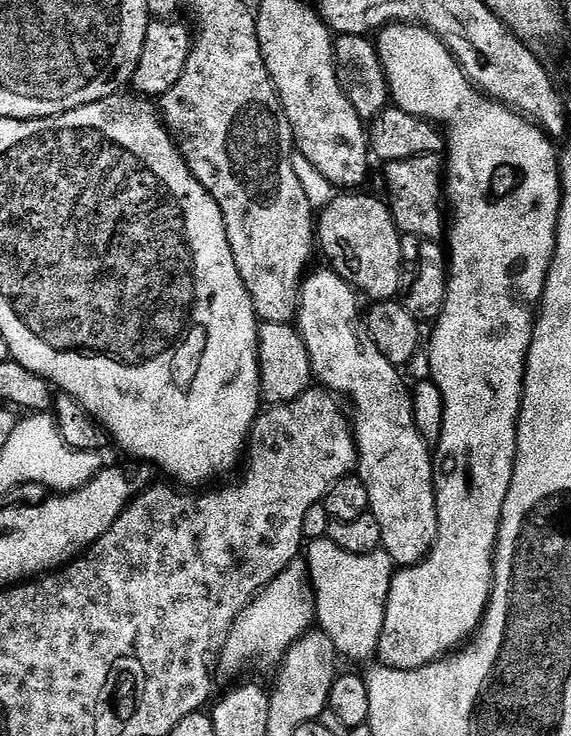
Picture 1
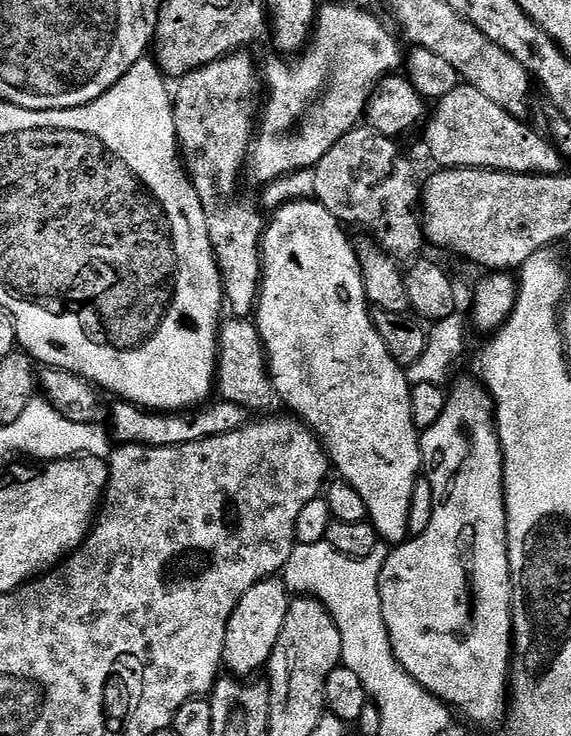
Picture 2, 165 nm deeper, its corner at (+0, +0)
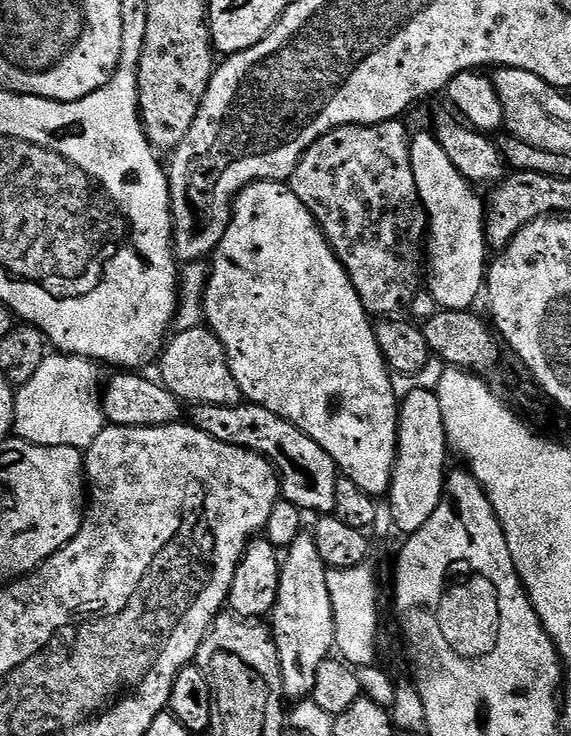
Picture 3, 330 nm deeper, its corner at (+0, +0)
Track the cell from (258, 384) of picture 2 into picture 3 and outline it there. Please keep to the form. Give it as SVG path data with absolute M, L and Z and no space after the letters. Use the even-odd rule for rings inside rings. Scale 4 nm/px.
M207 326L176 332L167 341L159 357L159 364L161 376L159 379L164 387L169 388L182 402L192 406L197 404L234 406L241 403L240 387L238 382L234 382L234 374L228 365L228 354L215 332Z

